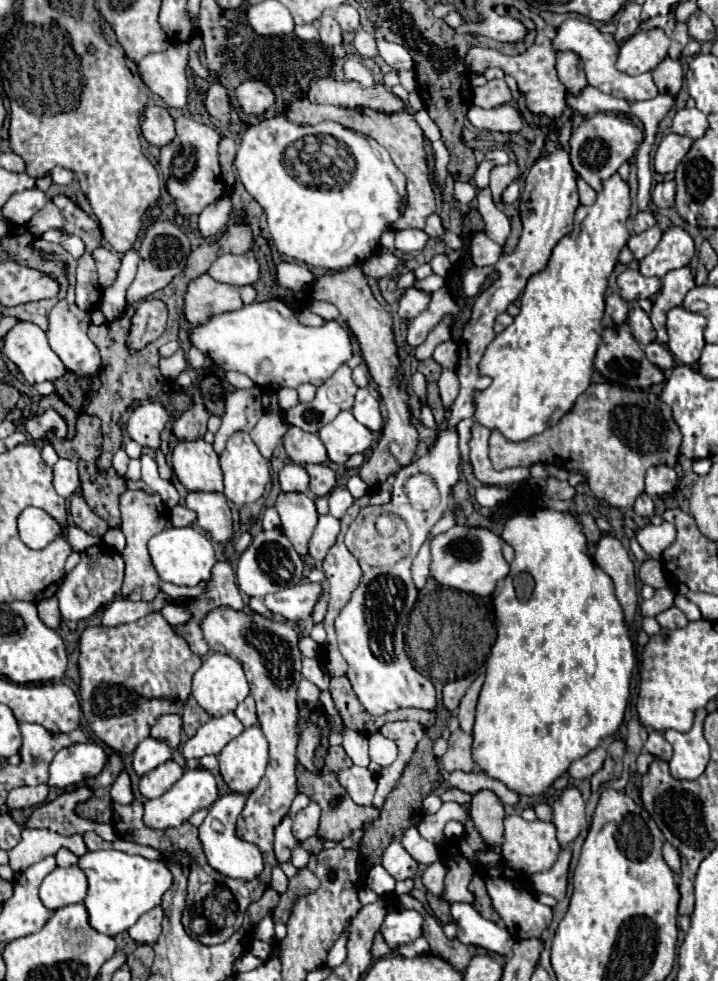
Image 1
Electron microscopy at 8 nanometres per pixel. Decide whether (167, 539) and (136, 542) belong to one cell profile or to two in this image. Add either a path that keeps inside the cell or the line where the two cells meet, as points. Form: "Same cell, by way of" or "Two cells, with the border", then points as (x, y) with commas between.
Two cells, with the border (161, 581), (152, 564), (147, 545), (156, 534), (165, 530), (170, 524)

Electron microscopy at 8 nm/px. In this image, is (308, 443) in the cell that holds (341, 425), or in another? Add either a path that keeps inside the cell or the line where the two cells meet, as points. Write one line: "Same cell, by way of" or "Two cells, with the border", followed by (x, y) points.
Two cells, with the border (318, 433), (320, 440), (322, 440), (324, 446), (326, 447), (328, 458), (331, 460), (332, 465)

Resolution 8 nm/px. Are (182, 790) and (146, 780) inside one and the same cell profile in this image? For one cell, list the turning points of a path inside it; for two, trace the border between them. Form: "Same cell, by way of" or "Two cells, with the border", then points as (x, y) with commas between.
Two cells, with the border (148, 799), (159, 798), (164, 792), (167, 792), (182, 778), (185, 769)

